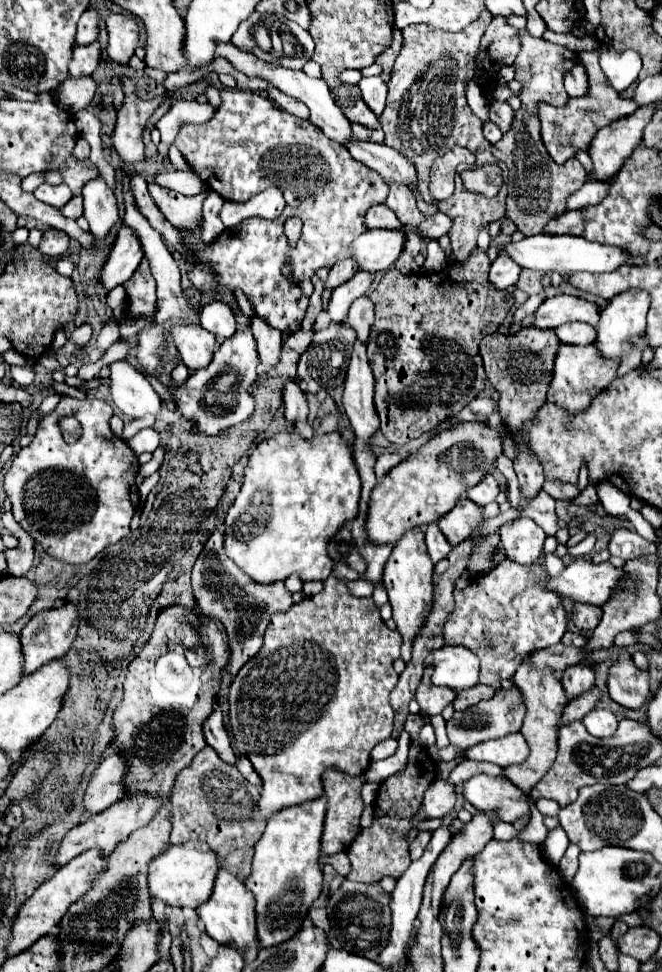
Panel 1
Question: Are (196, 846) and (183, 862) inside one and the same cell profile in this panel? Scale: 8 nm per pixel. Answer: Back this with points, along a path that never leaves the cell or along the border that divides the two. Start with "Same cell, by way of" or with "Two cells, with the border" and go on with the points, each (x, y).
Same cell, by way of (187, 851)

